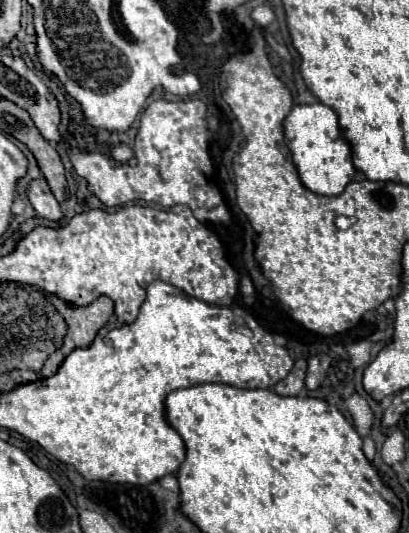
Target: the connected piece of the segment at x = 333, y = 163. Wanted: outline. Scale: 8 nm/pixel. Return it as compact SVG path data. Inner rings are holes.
M321 102L293 106L283 126L285 126L285 142L293 154L293 162L301 176L301 182L311 192L321 196L339 196L345 190L345 186L355 180L357 170L351 160L351 146L343 138L339 118L329 106Z

